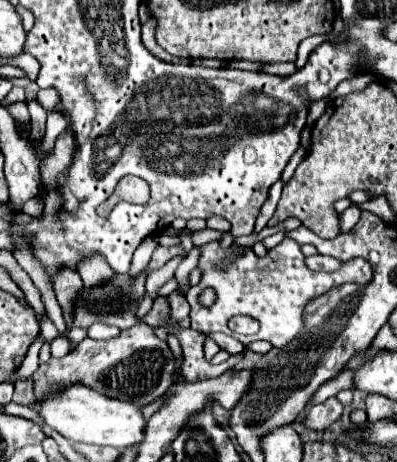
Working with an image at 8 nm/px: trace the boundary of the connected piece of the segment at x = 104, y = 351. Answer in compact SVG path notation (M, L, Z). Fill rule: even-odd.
M143 322L123 330L113 340L83 340L75 350L71 350L63 358L51 358L47 364L39 364L33 374L35 380L35 400L43 396L49 388L61 390L67 384L81 382L89 388L109 396L127 400L135 406L143 406L163 396L171 386L171 374L175 372L173 354L167 350L167 342L155 336L155 330ZM137 384L137 392L135 392Z

